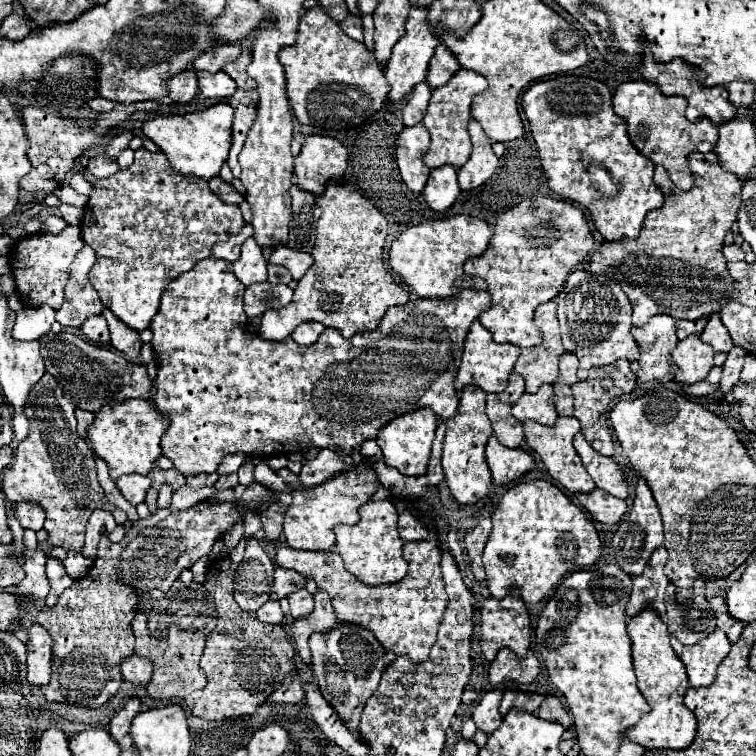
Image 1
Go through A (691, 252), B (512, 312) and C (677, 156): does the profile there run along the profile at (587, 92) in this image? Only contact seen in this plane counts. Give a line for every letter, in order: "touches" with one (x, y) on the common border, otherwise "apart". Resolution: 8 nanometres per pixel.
A: touches (651, 209)
B: touches (565, 199)
C: touches (628, 134)

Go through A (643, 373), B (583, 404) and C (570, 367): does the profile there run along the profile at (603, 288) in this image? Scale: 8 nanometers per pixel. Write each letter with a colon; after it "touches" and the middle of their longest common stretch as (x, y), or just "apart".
A: touches (636, 343)
B: touches (602, 366)
C: touches (578, 362)

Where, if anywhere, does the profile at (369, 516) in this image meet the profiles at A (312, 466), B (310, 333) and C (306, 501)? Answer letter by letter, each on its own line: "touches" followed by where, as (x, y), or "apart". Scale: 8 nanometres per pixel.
A: apart
B: apart
C: touches (348, 524)

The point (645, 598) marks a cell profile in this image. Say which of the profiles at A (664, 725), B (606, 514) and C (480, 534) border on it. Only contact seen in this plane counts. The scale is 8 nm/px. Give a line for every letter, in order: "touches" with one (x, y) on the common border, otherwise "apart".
A: touches (644, 609)
B: apart
C: apart

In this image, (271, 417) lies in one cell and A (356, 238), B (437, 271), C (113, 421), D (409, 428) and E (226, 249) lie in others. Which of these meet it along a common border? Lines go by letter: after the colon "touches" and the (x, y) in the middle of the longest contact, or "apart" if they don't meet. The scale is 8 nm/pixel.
A: touches (367, 331)
B: touches (452, 294)
C: touches (168, 426)
D: touches (405, 413)
E: touches (222, 259)

